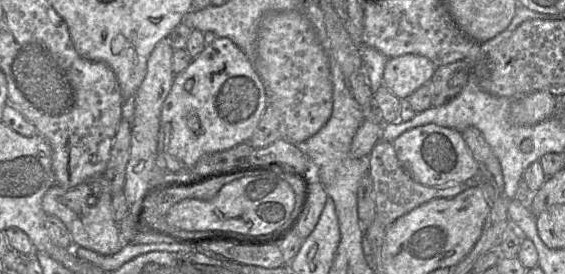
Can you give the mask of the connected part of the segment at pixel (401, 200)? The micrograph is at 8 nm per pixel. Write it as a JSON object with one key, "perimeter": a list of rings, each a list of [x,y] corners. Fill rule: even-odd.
{"perimeter":[[[378,141],[369,155],[369,176],[372,180],[376,215],[388,227],[397,218],[416,207],[438,198],[452,198],[465,191],[466,183],[451,183],[444,186],[426,186],[415,181],[399,162],[391,142]]]}

